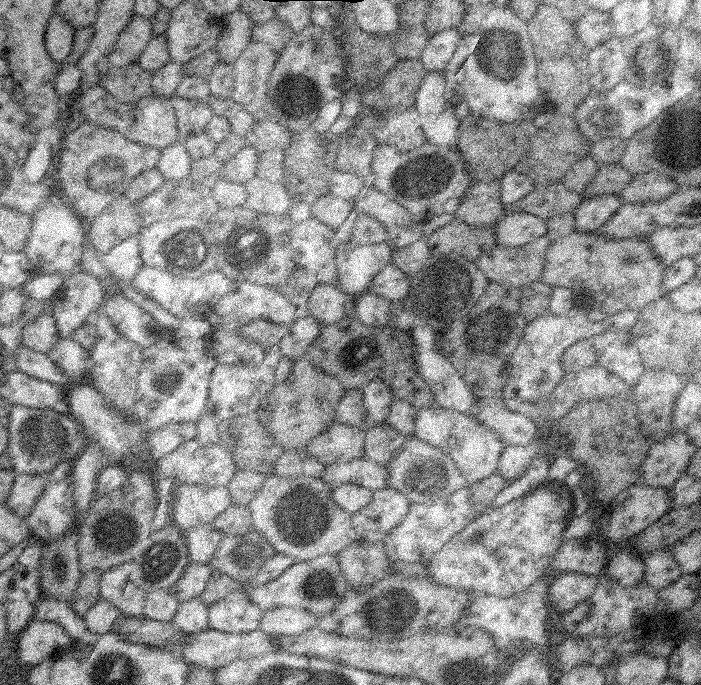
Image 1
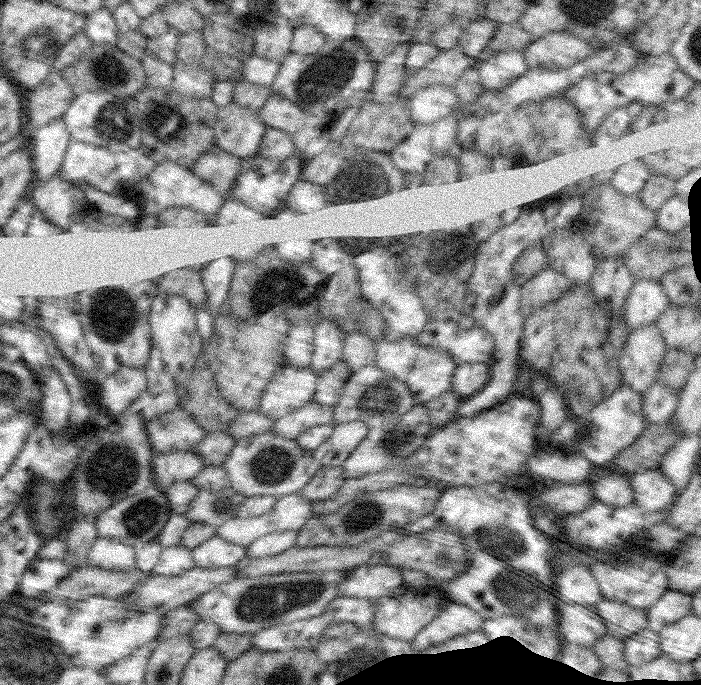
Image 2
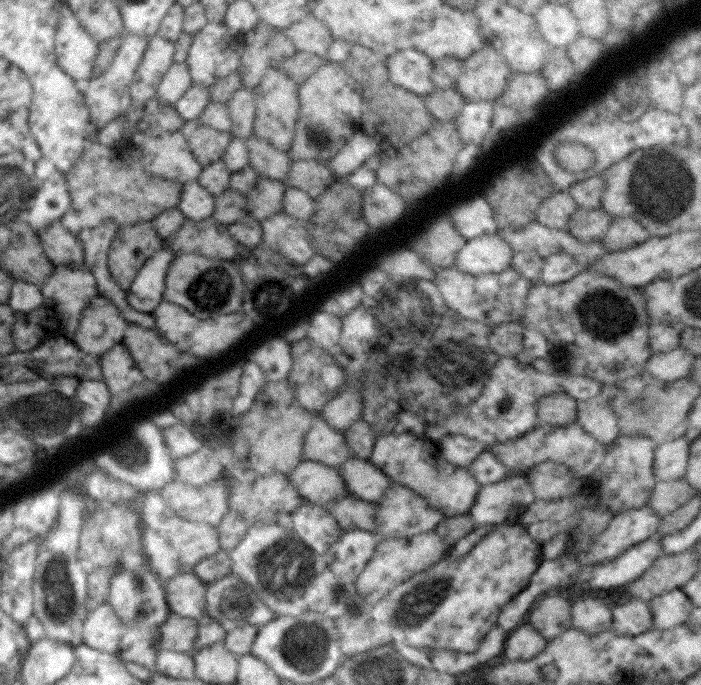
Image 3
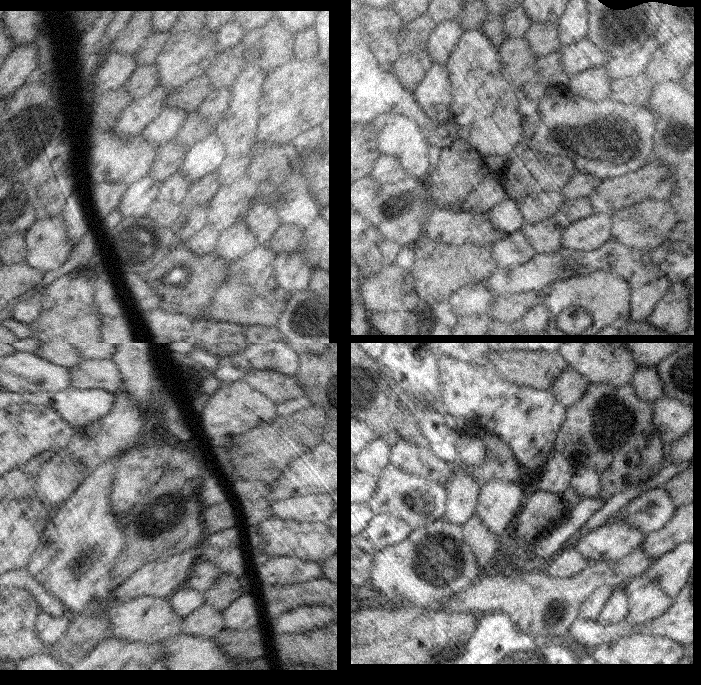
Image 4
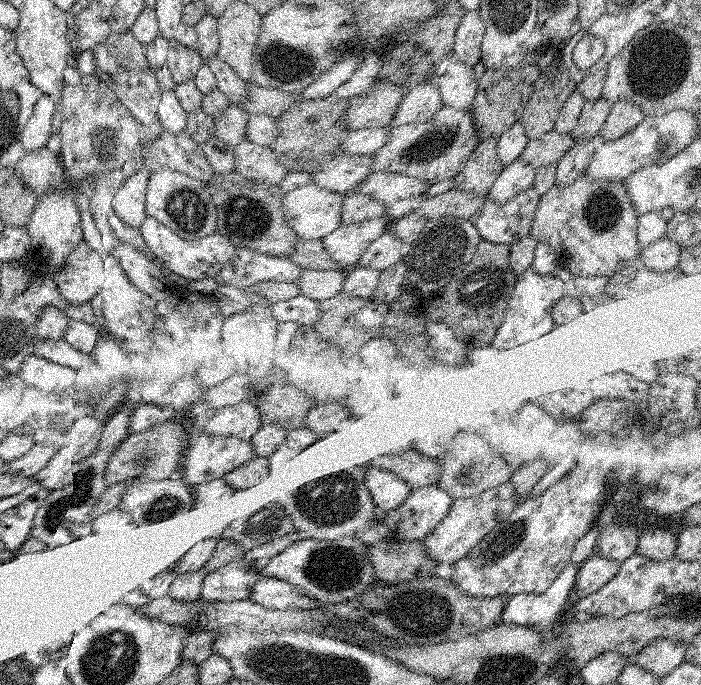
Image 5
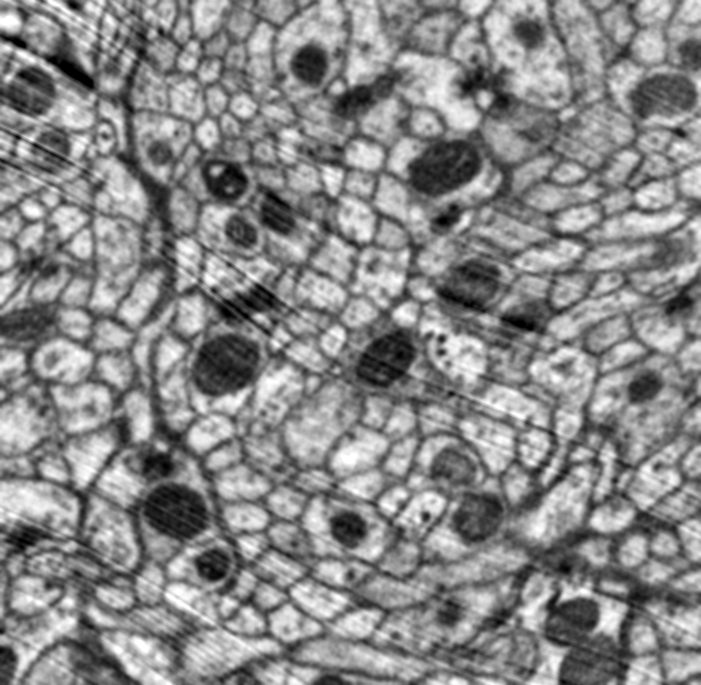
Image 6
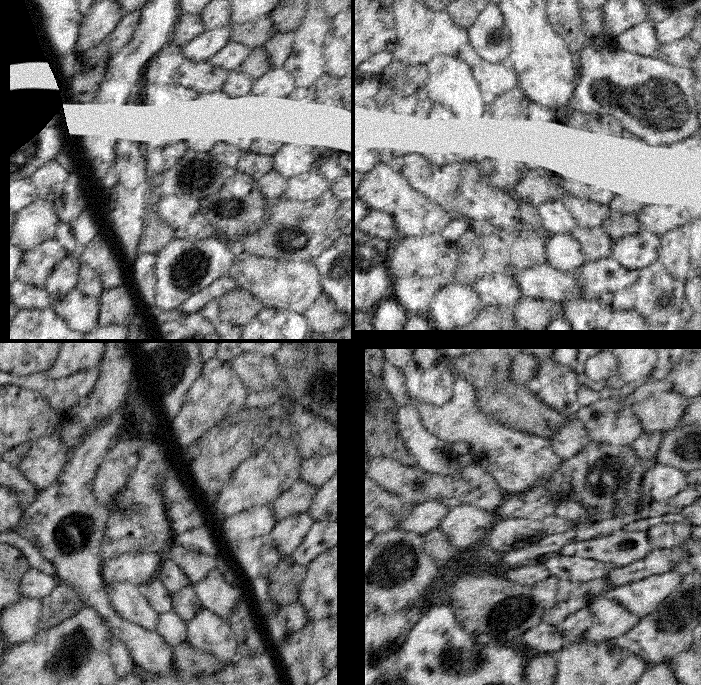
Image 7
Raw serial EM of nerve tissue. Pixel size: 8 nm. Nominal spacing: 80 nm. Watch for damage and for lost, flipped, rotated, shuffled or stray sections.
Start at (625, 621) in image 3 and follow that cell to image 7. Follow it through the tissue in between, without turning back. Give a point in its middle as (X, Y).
(612, 621)

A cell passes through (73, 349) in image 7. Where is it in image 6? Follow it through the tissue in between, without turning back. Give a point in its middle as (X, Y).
(117, 369)

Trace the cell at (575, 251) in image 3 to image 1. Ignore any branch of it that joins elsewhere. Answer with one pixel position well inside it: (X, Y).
(544, 203)

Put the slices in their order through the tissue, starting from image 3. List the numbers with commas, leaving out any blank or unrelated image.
3, 5, 1, 2, 6, 4, 7

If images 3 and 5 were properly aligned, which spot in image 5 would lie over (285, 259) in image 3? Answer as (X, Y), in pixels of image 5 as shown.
(256, 182)

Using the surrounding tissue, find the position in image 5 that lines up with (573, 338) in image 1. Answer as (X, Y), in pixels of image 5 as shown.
(555, 294)

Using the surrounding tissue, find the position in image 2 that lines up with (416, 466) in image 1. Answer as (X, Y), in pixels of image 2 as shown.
(373, 394)

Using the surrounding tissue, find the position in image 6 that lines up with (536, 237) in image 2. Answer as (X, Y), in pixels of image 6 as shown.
(633, 311)

